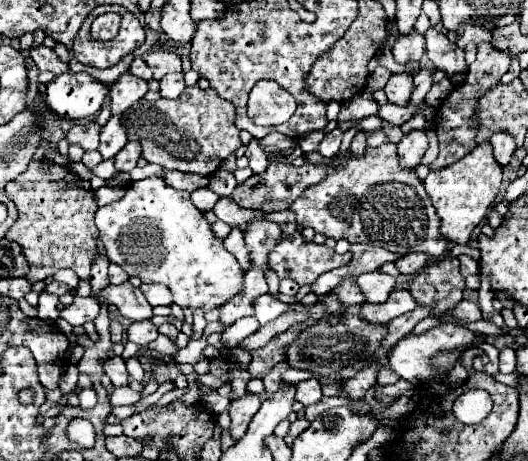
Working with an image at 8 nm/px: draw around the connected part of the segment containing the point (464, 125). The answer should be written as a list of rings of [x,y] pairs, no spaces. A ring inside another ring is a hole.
[[[480,44],[478,46],[478,58],[476,58],[476,62],[470,64],[466,80],[460,86],[456,86],[450,92],[450,96],[438,108],[438,116],[434,120],[434,130],[436,130],[438,142],[440,142],[440,154],[432,162],[432,170],[438,170],[440,166],[448,166],[448,164],[458,162],[462,156],[466,156],[476,146],[476,142],[474,142],[476,122],[472,120],[472,114],[474,114],[474,108],[476,108],[476,100],[478,100],[478,96],[484,90],[488,90],[490,86],[500,82],[500,78],[506,72],[508,66],[510,66],[510,56],[508,54],[494,50],[490,44]]]

